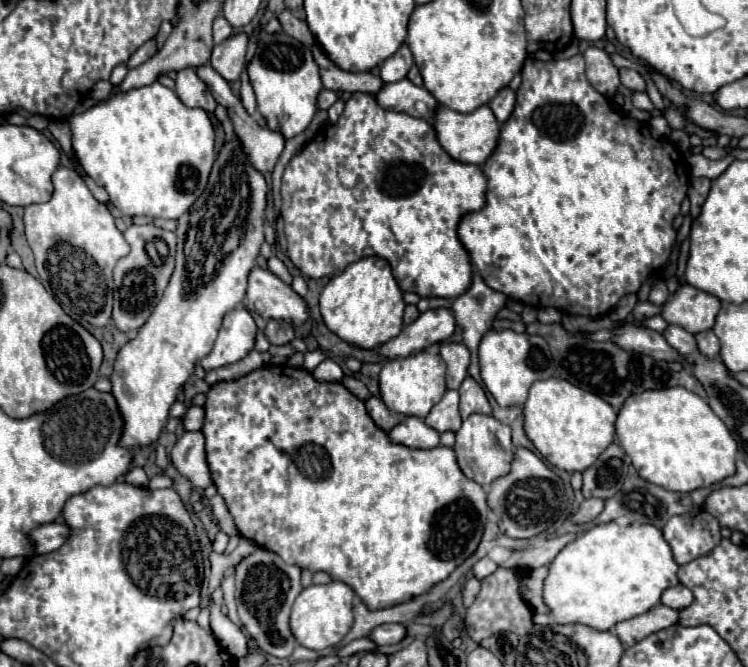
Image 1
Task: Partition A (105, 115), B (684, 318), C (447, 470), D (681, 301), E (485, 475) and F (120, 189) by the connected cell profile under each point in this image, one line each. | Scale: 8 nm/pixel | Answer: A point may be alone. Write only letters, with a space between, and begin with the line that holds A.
A F
B D
C
E

